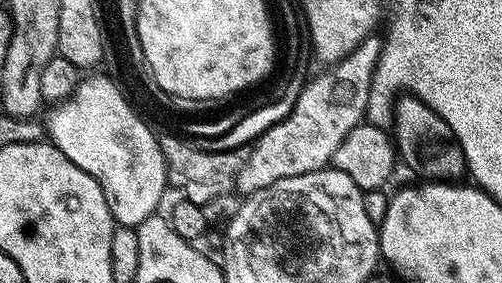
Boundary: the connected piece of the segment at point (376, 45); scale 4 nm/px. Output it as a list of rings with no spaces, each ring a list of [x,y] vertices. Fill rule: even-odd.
[[[369,38],[338,65],[322,72],[326,74],[311,77],[291,114],[264,131],[246,150],[246,159],[234,177],[233,189],[239,190],[242,196],[249,196],[268,188],[268,184],[276,184],[276,180],[327,169],[344,136],[363,121],[370,80],[380,50],[381,43]]]

